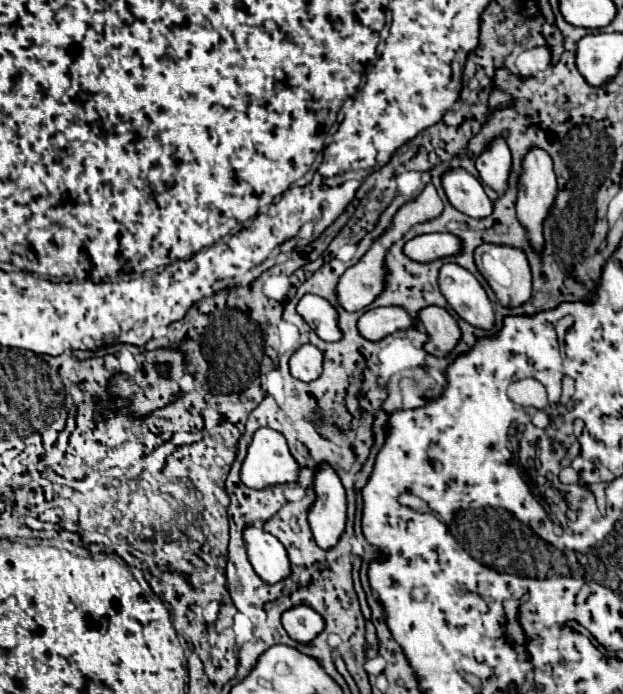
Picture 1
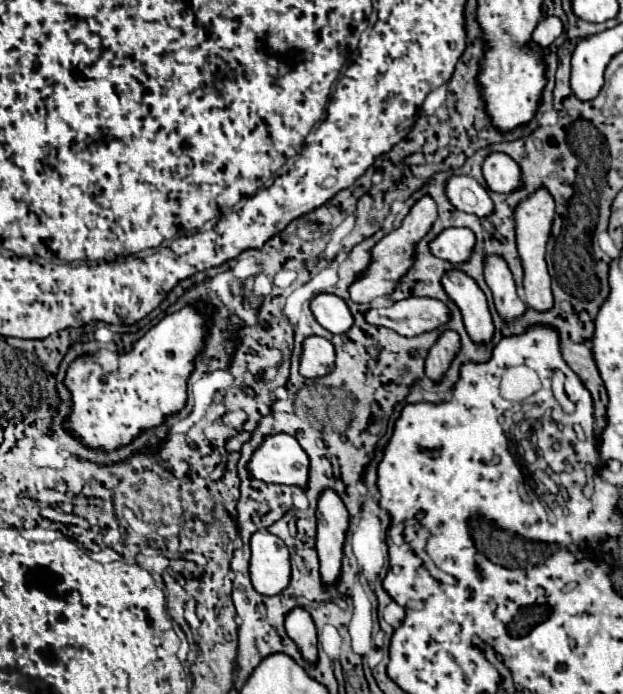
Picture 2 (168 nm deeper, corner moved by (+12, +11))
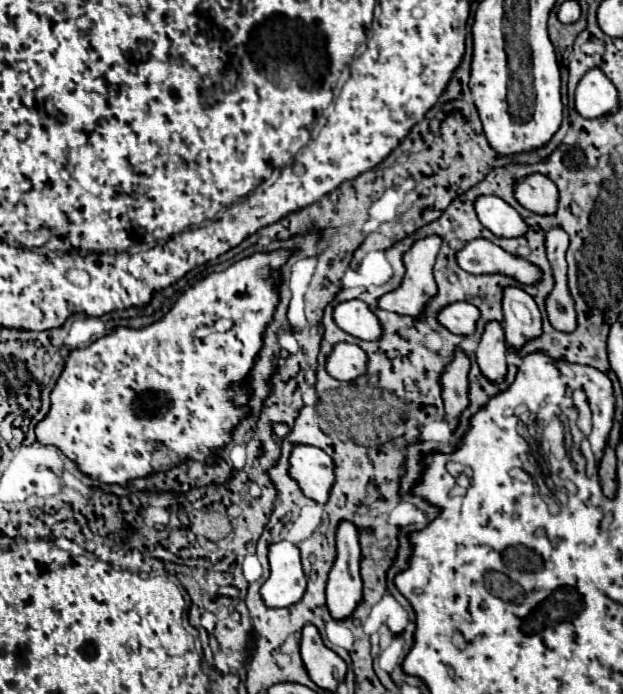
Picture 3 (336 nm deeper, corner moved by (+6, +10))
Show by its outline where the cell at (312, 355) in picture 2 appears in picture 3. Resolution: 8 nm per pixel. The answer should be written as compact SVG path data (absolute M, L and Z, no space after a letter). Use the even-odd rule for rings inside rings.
M338 343L326 361L326 369L338 381L354 381L366 373L366 351L352 343Z

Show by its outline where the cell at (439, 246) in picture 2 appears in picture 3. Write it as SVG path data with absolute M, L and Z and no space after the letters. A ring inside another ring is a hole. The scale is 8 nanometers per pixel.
M474 239L466 243L466 247L458 251L456 259L458 265L472 275L500 273L516 279L522 285L536 285L542 279L542 269L538 269L538 265L522 257L514 257L486 239Z

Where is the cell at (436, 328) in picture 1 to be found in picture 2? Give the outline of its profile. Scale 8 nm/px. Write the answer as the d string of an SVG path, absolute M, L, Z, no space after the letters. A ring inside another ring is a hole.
M444 330L442 336L434 342L434 346L428 352L426 358L426 376L430 380L440 380L440 376L446 372L450 360L460 348L460 338L454 330Z

